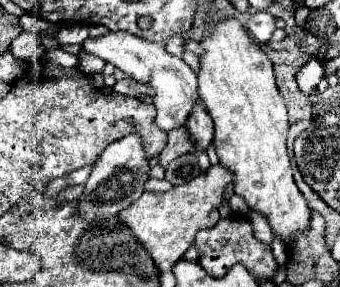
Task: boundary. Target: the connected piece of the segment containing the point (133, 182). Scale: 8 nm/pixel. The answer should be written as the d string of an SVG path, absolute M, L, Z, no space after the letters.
M125 136L115 144L109 144L97 158L93 172L85 184L85 192L79 198L79 212L83 218L109 218L125 210L143 194L143 184L149 178L149 160L143 152L143 140L139 136Z

